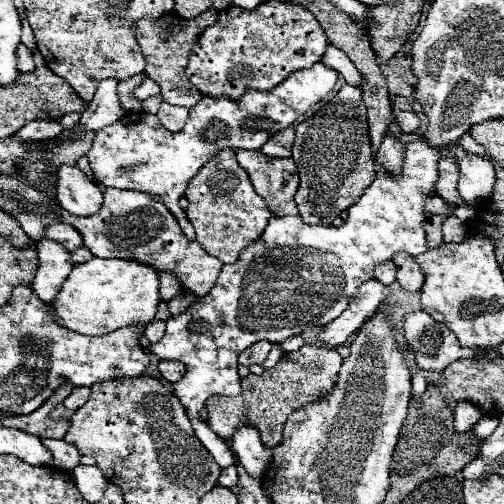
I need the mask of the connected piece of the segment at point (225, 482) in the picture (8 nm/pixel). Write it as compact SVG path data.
M235 465L223 469L221 475L219 475L219 485L223 485L223 487L233 489L233 487L237 487L237 481L239 481L239 475L237 475L237 467Z

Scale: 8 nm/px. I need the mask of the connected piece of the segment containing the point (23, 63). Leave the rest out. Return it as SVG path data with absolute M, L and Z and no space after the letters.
M23 43L19 45L17 55L19 55L19 71L21 71L21 73L29 73L29 71L33 71L33 69L35 69L33 53L31 53L27 47L23 47Z

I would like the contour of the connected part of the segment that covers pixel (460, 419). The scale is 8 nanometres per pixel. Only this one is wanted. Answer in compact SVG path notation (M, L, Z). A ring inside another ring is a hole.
M459 403L455 409L455 431L465 433L481 419L481 411L473 403Z

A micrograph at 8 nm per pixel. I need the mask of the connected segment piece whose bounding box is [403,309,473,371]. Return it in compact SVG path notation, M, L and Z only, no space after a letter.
M421 309L405 315L403 333L421 371L443 371L461 357L473 357L473 351L463 349L445 323L435 321Z

